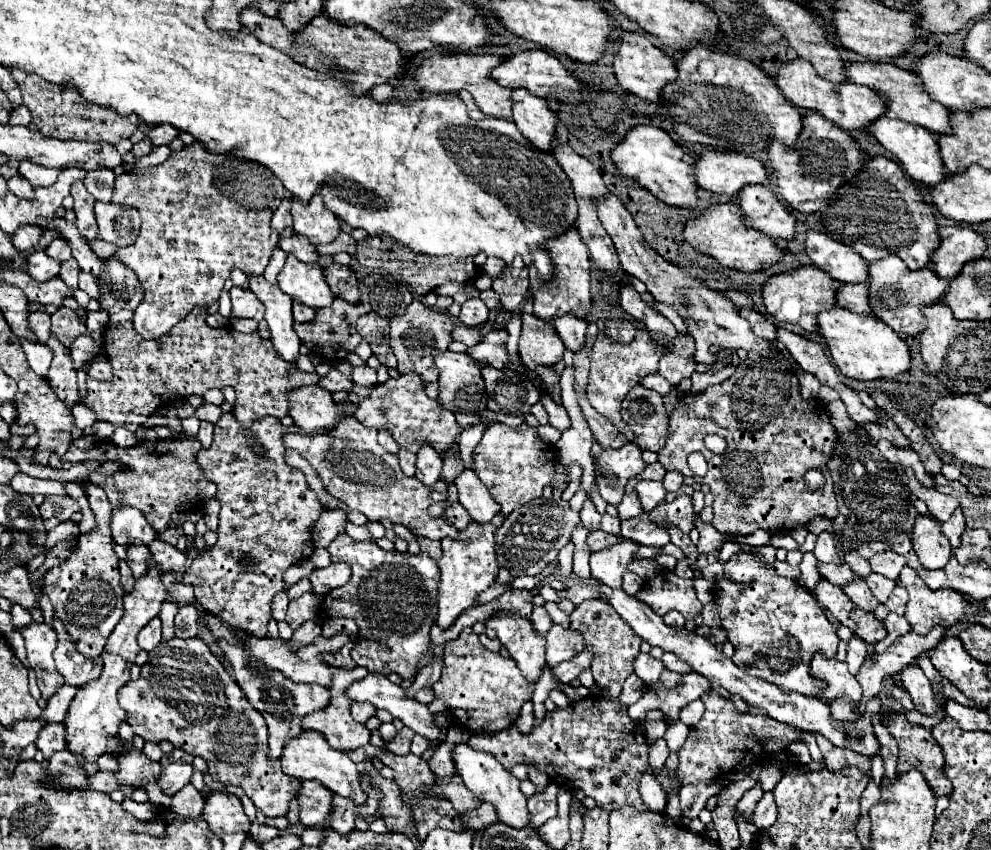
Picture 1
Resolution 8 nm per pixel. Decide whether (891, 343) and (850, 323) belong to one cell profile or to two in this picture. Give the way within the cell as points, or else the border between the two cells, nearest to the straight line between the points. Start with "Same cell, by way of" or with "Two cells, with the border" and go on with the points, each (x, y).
Same cell, by way of (873, 334)

